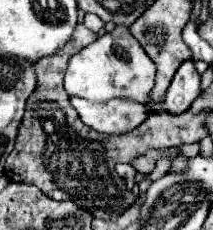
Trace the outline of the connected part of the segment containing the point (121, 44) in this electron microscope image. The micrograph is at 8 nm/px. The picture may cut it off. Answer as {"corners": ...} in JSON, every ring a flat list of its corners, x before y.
{"corners":[[117,25,115,31,101,35,97,41,75,53,65,71,65,91,89,101,109,101,119,97,145,105,155,85,155,71,157,67,129,29]]}

